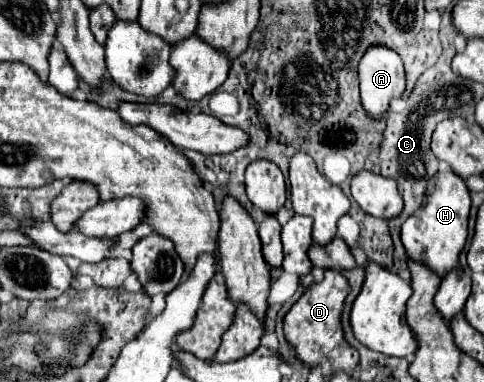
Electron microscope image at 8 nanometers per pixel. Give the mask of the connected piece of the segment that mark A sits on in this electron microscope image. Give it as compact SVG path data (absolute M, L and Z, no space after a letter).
M370 47L358 65L362 107L372 121L386 119L392 99L406 89L404 67L398 53L386 47Z

